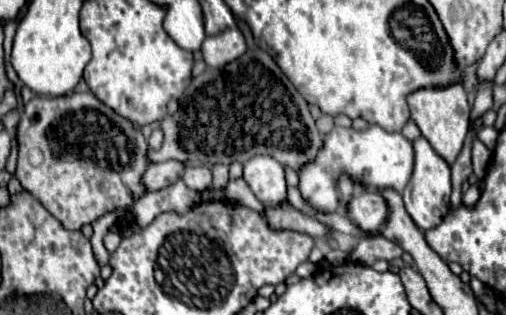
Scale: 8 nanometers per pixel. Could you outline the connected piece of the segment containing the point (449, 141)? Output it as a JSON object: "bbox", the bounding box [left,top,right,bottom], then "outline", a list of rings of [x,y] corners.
{"bbox":[408,86,470,166],"outline":[[[448,86],[448,90],[416,90],[416,94],[408,96],[408,106],[412,120],[420,128],[422,136],[430,142],[434,152],[452,166],[464,146],[470,128],[470,104],[466,100],[464,88]]]}

